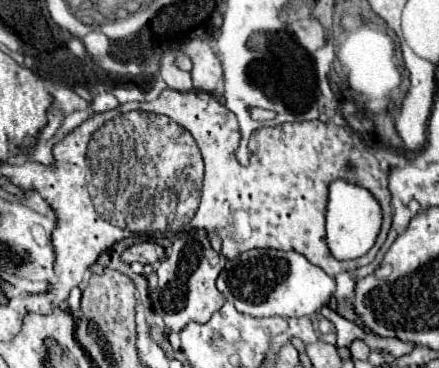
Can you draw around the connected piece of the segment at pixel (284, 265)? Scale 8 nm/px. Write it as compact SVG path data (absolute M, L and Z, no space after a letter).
M296 250L242 252L238 258L226 262L226 268L220 272L216 284L224 298L236 306L236 310L254 318L312 316L320 312L322 306L328 306L336 292L336 280Z

